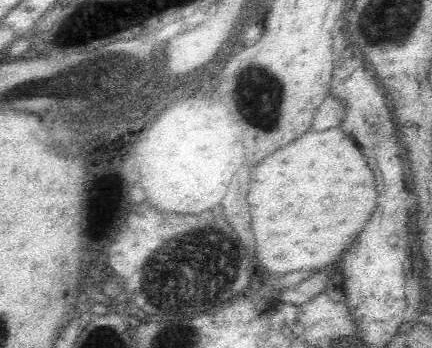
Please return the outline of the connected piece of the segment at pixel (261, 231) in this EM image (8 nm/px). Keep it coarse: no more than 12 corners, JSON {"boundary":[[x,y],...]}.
{"boundary":[[340,129],[258,163],[248,203],[272,273],[320,271],[376,209]]}

